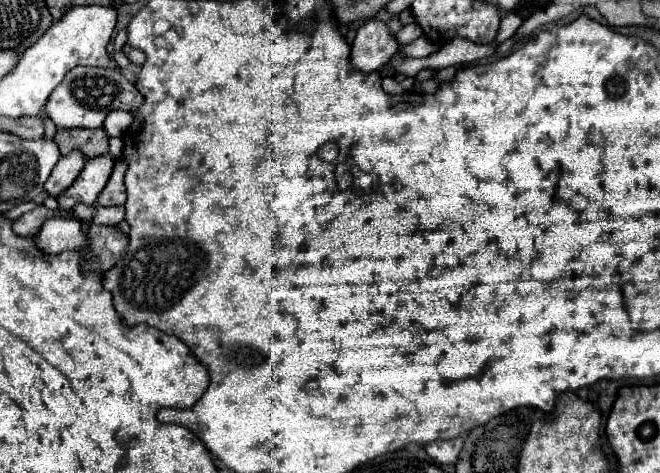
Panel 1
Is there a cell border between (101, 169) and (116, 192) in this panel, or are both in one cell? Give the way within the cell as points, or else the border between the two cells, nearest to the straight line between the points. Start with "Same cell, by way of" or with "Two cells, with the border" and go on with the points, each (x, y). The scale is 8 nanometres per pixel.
Two cells, with the border (97, 203), (98, 196), (102, 193), (102, 190), (104, 190), (106, 184), (108, 183), (108, 180), (110, 179), (110, 176), (112, 175), (115, 159)

